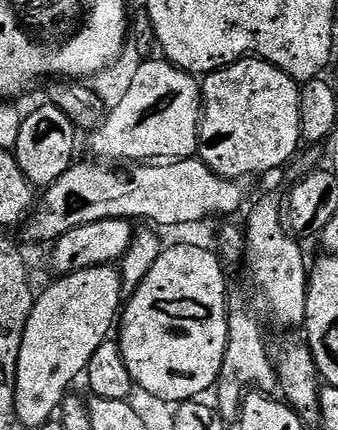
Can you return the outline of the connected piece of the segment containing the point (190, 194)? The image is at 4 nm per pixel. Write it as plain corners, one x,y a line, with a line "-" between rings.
196,157
168,159
163,163
128,163
123,167
109,167
104,163
80,165
73,163
57,181
43,190
42,198
33,208
24,233
32,241
49,241
55,243
62,235
74,231
86,223
98,223
102,219
137,219
145,217
145,222
153,226
160,225
196,225
207,217
228,217
240,209
244,201
243,184
219,177
206,163

